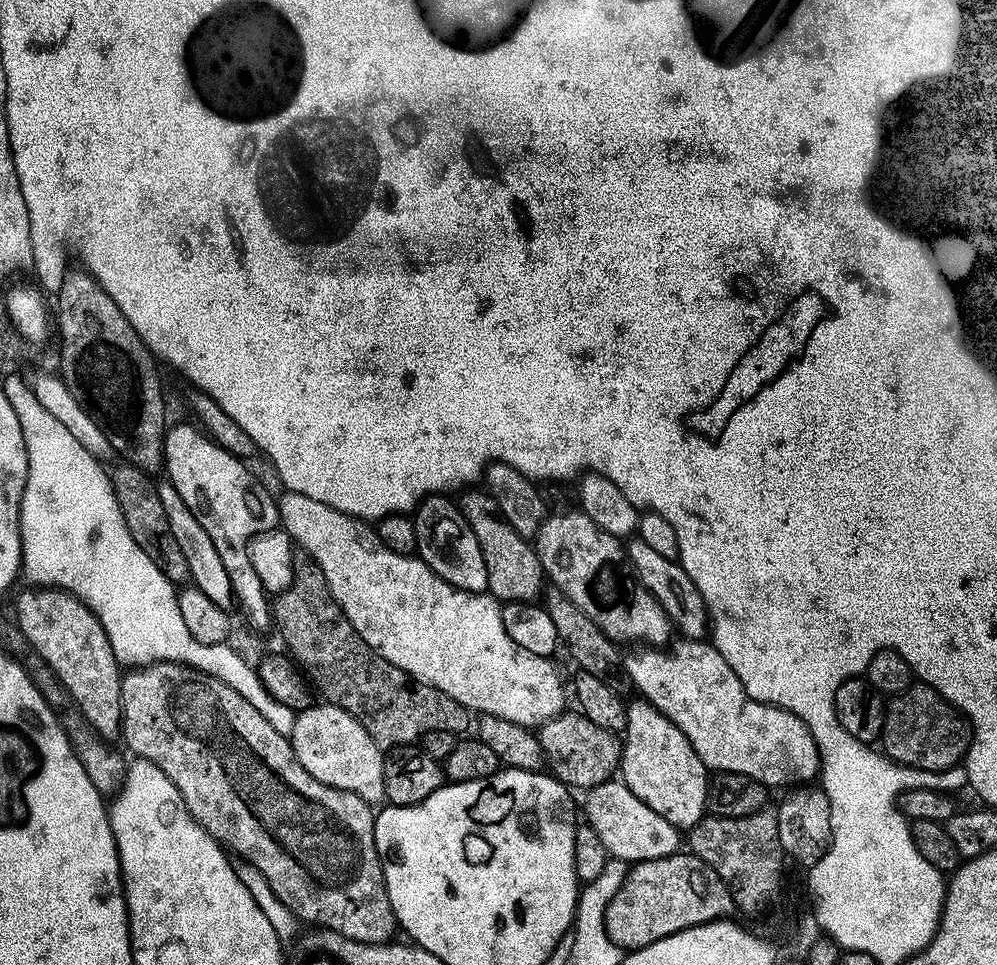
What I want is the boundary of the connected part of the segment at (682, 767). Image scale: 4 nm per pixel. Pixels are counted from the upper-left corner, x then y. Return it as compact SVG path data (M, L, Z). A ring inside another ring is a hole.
M643 698L628 704L628 725L622 733L618 769L622 782L654 814L666 818L670 826L687 830L703 820L708 807L710 769L690 746L686 734Z

